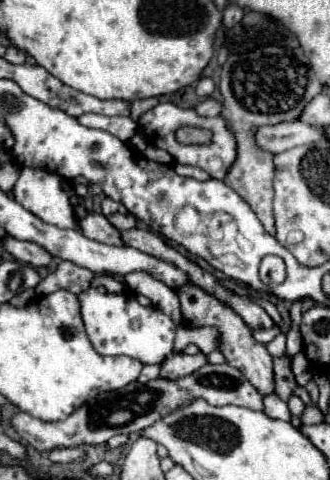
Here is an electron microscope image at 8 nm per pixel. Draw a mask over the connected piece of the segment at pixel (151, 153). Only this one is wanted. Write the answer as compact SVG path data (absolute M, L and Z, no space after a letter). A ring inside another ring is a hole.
M148 145L148 147L146 147L144 157L146 157L146 159L150 159L150 161L156 161L156 163L166 163L166 165L170 165L170 163L172 163L170 153L166 153L166 151L162 151L162 149L156 149L154 145Z

